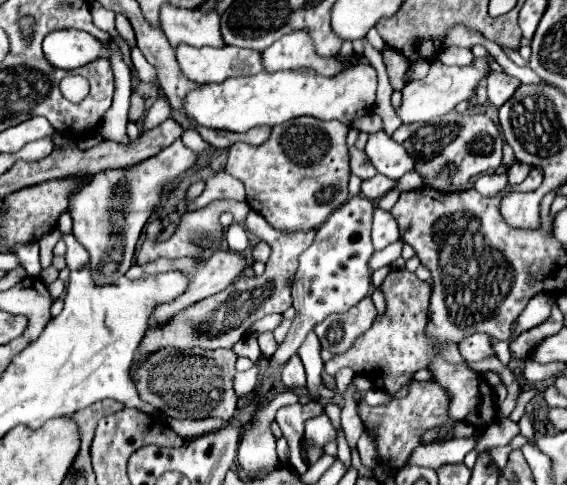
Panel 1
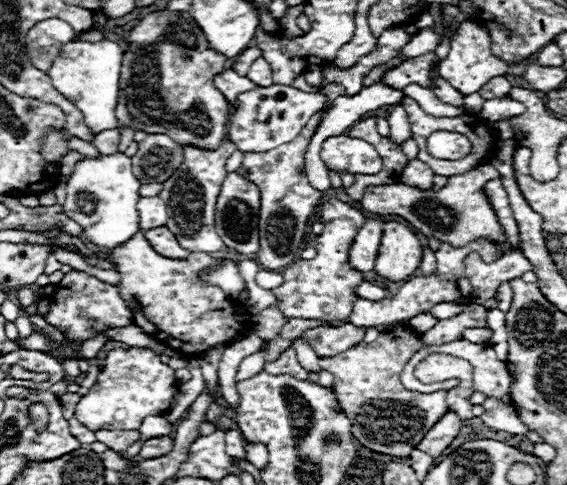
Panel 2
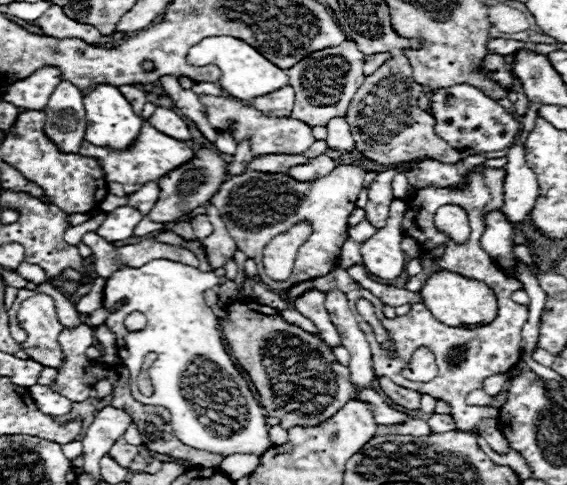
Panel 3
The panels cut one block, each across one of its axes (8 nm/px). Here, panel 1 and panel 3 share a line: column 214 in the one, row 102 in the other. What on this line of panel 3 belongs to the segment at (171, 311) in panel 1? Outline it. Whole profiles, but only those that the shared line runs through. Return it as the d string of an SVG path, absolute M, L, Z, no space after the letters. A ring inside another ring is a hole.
M284 86L276 92L270 92L268 96L256 96L252 104L268 116L288 116L294 106L294 90L290 86Z

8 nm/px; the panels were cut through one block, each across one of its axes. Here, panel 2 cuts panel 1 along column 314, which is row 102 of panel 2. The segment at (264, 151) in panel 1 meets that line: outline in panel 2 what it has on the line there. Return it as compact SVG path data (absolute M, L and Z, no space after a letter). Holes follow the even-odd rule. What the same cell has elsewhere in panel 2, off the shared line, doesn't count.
M152 12L128 36L120 70L116 118L120 126L150 134L168 134L178 144L218 148L230 114L230 102L214 88L212 78L224 70L226 56L210 48L188 12Z

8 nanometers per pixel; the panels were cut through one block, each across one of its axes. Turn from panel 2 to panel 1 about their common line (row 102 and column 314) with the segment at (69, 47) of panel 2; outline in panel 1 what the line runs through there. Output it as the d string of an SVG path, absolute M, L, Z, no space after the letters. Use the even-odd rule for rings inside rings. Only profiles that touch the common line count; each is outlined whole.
M356 64L332 78L316 76L312 70L306 68L276 74L260 72L256 76L228 78L224 84L206 84L188 92L182 100L182 108L186 118L194 120L198 126L228 132L248 132L254 126L276 126L298 116L314 116L318 120L340 120L342 124L350 124L354 118L368 114L374 106L374 100L376 100L376 70L370 64Z

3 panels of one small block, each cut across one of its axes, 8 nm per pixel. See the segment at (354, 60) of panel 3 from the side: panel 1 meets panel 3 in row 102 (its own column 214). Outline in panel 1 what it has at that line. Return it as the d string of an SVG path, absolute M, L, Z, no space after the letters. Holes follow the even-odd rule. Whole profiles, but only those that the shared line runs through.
M252 210L248 212L248 218L246 218L246 230L254 234L258 240L264 240L272 248L272 256L266 262L264 274L262 276L242 274L226 290L210 298L204 298L196 302L194 306L176 314L168 324L164 324L164 328L152 326L148 330L148 336L144 336L140 342L140 348L144 354L150 354L164 346L174 346L174 348L184 348L184 350L194 348L194 346L208 348L208 350L232 348L240 338L244 338L244 334L248 334L250 326L256 320L264 318L266 314L274 314L274 312L282 314L284 310L292 306L288 280L294 278L296 268L298 268L298 256L312 244L314 232L294 232L288 236L276 228L270 228L270 224Z

